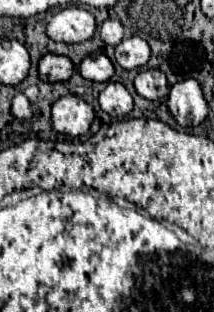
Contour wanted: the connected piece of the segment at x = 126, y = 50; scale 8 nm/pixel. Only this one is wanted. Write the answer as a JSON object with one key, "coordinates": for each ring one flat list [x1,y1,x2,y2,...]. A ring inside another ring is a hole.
{"coordinates":[[132,36,130,40,122,40,116,48,114,48,114,58,116,62,130,70,130,68,140,68,148,62,150,58,150,46,146,40,142,40,140,36]]}

